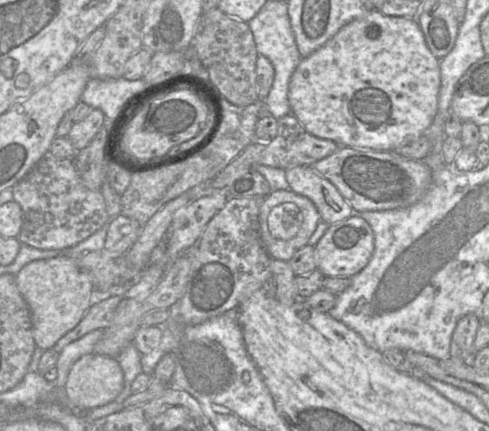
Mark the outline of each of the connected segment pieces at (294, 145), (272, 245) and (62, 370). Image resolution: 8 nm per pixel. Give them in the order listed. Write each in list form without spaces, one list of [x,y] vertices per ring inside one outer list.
[[[287,114],[278,119],[278,133],[270,142],[254,140],[221,172],[210,180],[209,185],[214,189],[224,189],[235,179],[245,174],[257,165],[289,169],[296,166],[312,166],[317,161],[333,154],[340,146],[334,141],[316,137],[305,130],[298,119]]]
[[[290,189],[271,191],[260,207],[261,240],[273,259],[289,261],[297,250],[308,244],[320,220],[316,206],[307,197]]]
[[[104,329],[93,330],[83,337],[66,345],[59,353],[56,363],[57,387],[64,387],[72,365],[83,355],[93,353],[96,342],[101,338]]]

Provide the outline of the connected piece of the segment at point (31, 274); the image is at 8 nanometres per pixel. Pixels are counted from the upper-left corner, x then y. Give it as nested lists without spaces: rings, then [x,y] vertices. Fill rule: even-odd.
[[[57,256],[34,260],[15,276],[19,292],[30,309],[36,346],[44,350],[53,348],[63,335],[80,322],[90,307],[93,290],[90,273],[79,267],[75,261]]]

